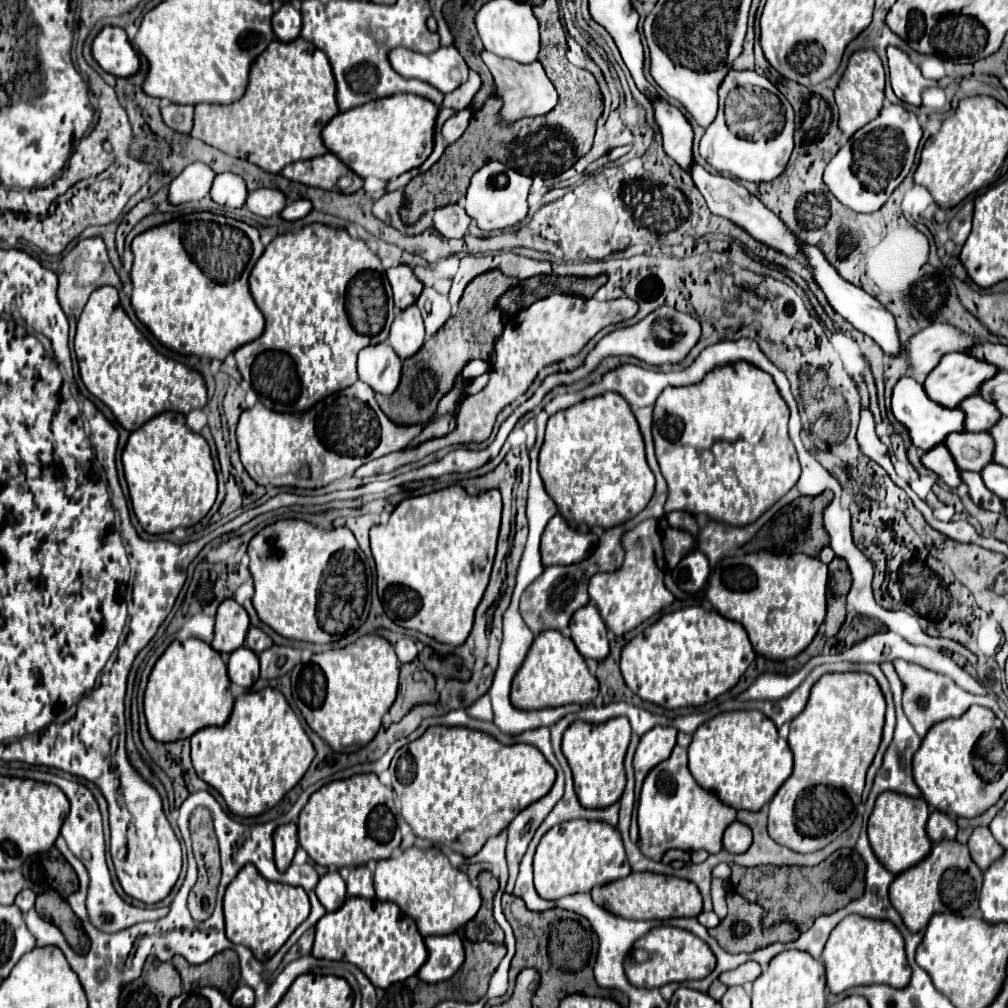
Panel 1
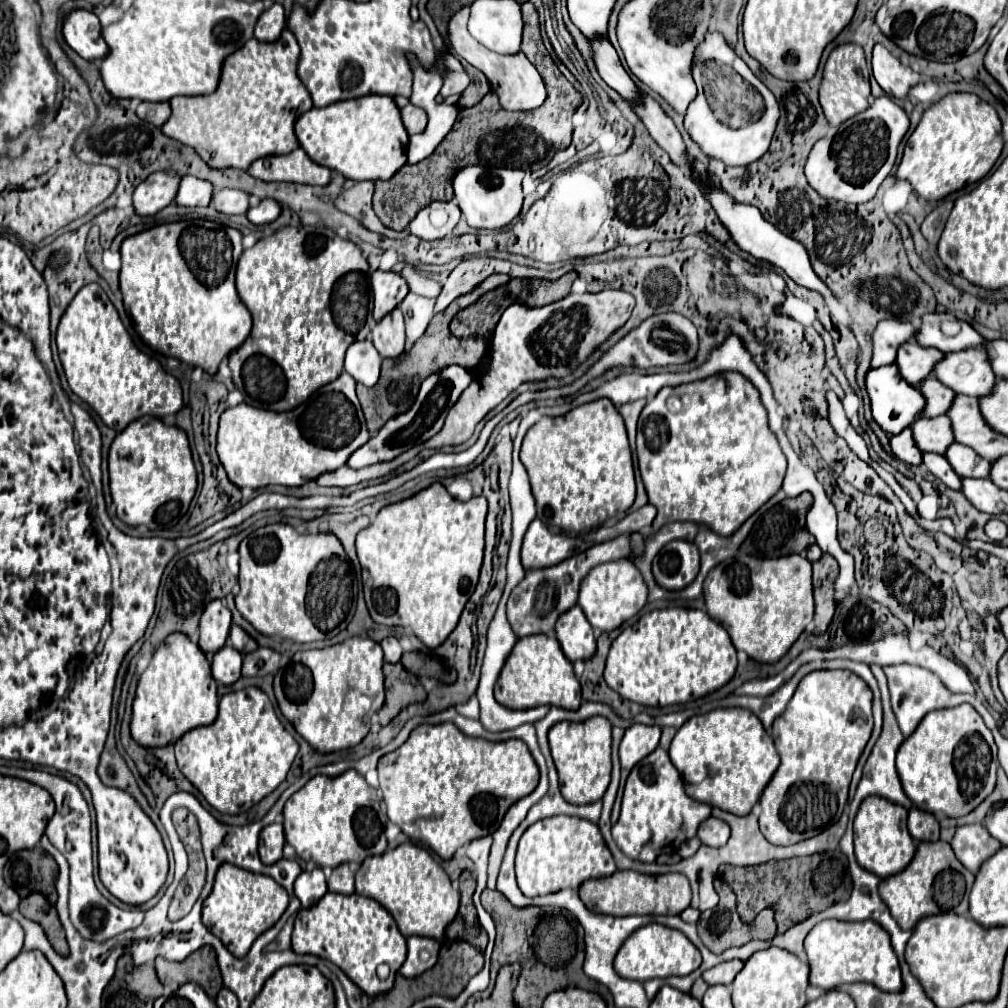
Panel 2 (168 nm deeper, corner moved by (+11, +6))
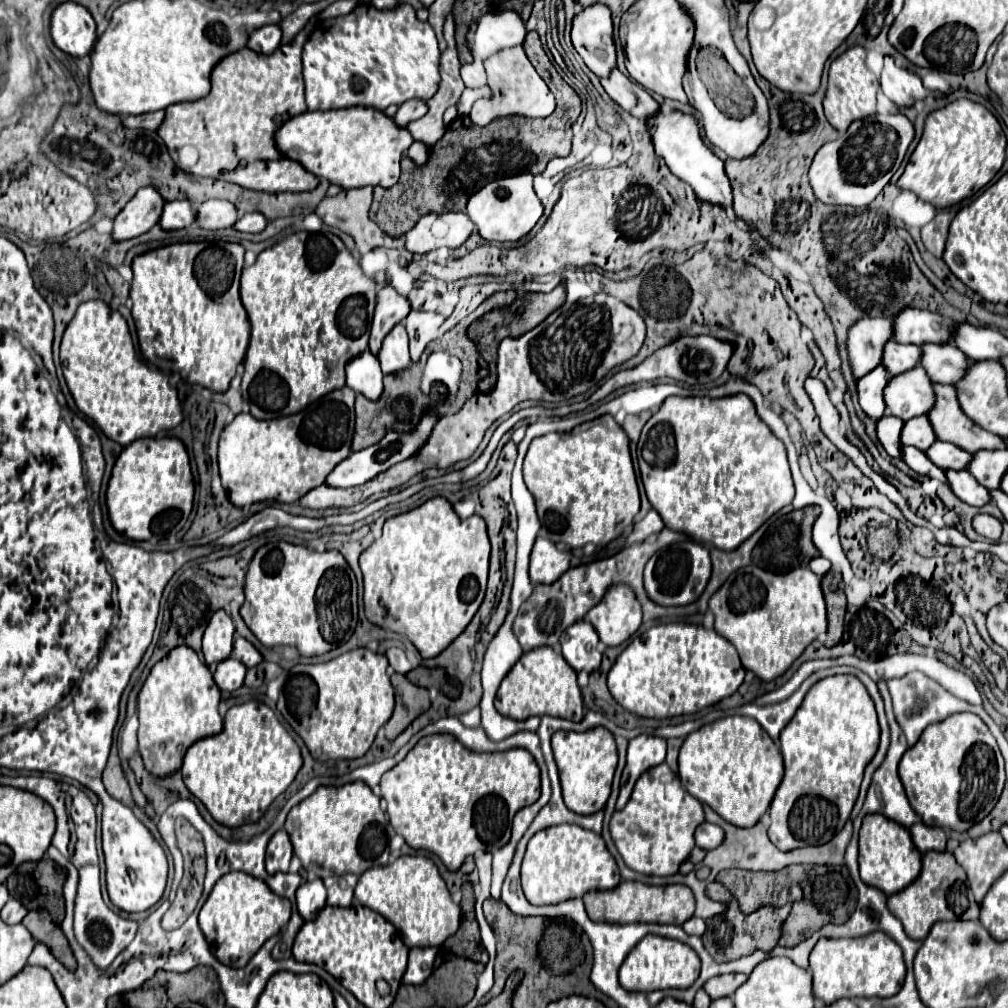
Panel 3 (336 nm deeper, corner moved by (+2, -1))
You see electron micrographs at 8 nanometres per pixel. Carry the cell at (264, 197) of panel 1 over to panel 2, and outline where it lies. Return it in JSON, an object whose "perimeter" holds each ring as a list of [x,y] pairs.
{"perimeter":[[[221,190],[215,192],[213,206],[223,214],[245,214],[249,210],[249,198],[243,190]]]}

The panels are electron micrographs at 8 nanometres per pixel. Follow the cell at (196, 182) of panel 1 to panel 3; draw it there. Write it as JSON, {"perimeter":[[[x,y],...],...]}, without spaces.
{"perimeter":[[[152,187],[140,189],[128,205],[116,215],[114,219],[114,229],[112,229],[112,239],[114,241],[128,241],[134,239],[146,231],[150,231],[162,213],[164,199],[160,193]]]}

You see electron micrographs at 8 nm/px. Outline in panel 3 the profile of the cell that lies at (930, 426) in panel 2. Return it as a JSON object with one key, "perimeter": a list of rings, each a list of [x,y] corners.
{"perimeter":[[[924,415],[924,417],[912,417],[912,419],[904,421],[900,441],[902,441],[902,445],[912,445],[912,447],[916,447],[920,451],[928,449],[936,441],[928,417]]]}

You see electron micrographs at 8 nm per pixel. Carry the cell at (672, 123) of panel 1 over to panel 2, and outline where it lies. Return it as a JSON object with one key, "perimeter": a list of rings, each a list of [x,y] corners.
{"perimeter":[[[591,40],[593,52],[595,52],[595,62],[597,62],[597,70],[599,76],[613,88],[617,90],[623,98],[631,98],[631,94],[635,94],[635,90],[641,90],[633,78],[627,74],[627,70],[623,68],[615,48],[607,42],[607,40]]]}

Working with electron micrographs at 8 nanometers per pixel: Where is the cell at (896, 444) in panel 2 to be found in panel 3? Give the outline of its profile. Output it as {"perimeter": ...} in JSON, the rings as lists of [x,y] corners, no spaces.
{"perimeter":[[[884,415],[884,417],[880,417],[880,421],[876,421],[876,437],[890,457],[900,457],[902,425],[904,425],[904,421],[900,421],[898,417],[892,417],[892,415]]]}

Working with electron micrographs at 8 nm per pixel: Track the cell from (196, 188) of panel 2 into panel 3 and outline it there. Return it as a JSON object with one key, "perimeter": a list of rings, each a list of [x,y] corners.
{"perimeter":[[[170,201],[164,203],[158,227],[164,231],[172,229],[184,229],[196,221],[196,209],[190,201]]]}

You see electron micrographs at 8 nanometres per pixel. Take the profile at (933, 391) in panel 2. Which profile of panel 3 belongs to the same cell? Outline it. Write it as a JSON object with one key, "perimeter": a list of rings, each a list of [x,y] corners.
{"perimeter":[[[922,367],[910,369],[910,373],[900,373],[900,377],[888,379],[884,387],[886,413],[908,421],[910,417],[926,415],[934,405],[934,393],[930,377]]]}

